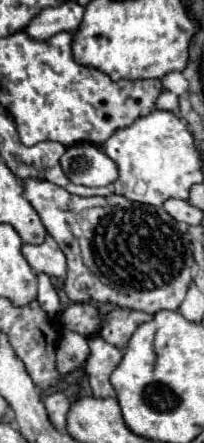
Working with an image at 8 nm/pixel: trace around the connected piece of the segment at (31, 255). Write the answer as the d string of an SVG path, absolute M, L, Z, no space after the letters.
M46 235L44 243L40 243L40 245L24 243L22 255L26 257L26 261L30 263L30 267L36 273L42 271L42 273L48 273L50 277L58 277L58 279L66 277L66 257L50 235Z

